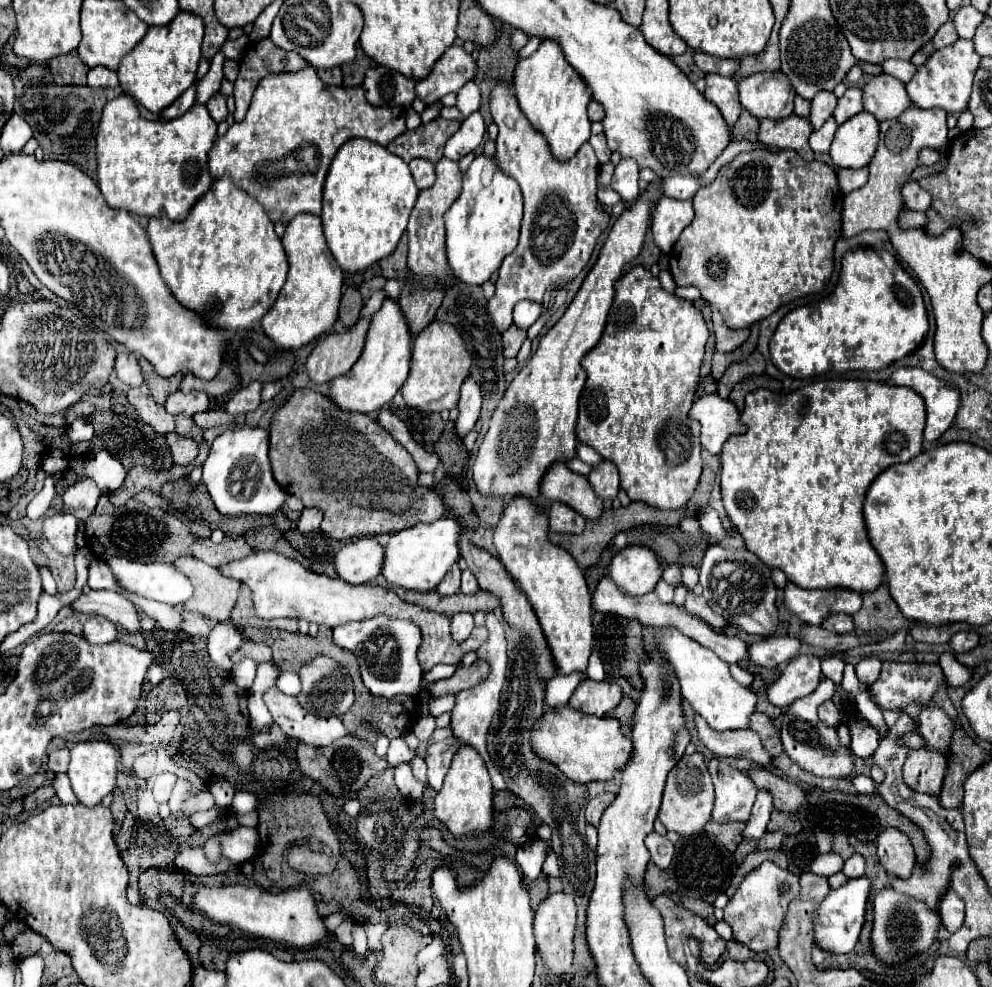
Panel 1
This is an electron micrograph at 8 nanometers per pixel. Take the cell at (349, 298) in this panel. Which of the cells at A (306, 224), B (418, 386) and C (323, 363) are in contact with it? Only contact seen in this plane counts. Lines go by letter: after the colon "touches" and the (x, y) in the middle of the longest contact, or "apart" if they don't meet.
A: touches (339, 306)
B: apart
C: touches (353, 326)

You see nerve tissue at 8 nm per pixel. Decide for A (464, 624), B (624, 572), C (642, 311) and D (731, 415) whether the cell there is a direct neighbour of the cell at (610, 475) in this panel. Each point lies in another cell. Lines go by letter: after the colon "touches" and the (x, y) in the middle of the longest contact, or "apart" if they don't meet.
A: apart
B: apart
C: touches (617, 470)
D: apart

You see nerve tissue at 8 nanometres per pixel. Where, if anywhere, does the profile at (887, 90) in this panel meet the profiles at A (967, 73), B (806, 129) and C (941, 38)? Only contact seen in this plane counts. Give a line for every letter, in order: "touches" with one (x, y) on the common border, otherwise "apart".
A: touches (908, 95)
B: apart
C: apart

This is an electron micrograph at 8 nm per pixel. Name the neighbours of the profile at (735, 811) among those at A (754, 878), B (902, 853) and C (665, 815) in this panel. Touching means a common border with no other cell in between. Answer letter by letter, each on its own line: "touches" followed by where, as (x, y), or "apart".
A: apart
B: apart
C: touches (713, 789)

